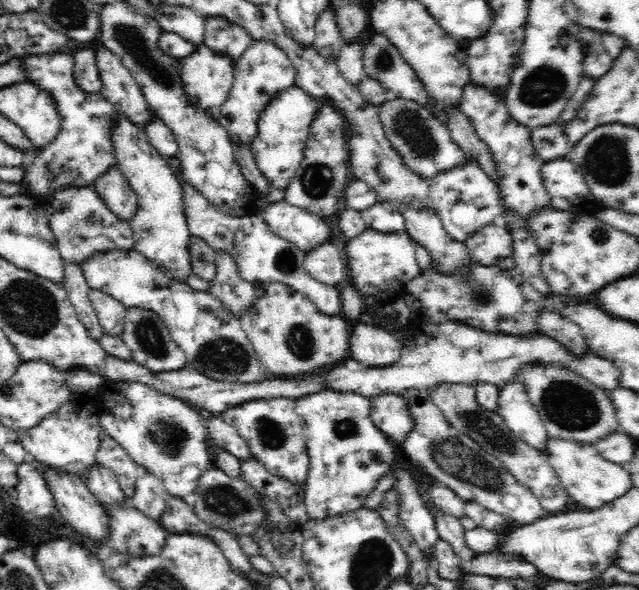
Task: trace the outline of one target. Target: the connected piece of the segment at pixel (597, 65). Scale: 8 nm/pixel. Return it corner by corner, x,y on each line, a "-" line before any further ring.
582,27
579,35
581,42
584,43
584,74
593,77
596,82
596,80
600,79
606,72
609,72
614,58
605,51
601,32

